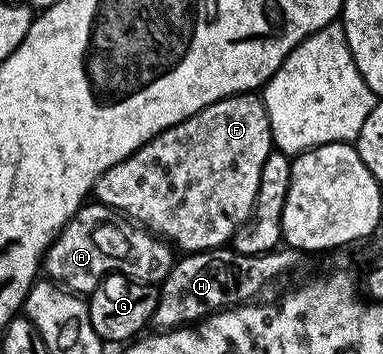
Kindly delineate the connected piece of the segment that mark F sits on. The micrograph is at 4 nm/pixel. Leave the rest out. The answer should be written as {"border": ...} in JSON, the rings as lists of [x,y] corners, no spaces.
{"border":[[[256,92],[237,93],[203,107],[203,111],[155,135],[155,139],[139,147],[127,159],[115,163],[115,167],[102,173],[94,183],[92,196],[142,229],[168,241],[182,254],[219,249],[232,242],[239,226],[251,215],[263,162],[274,149],[264,100]]]}

